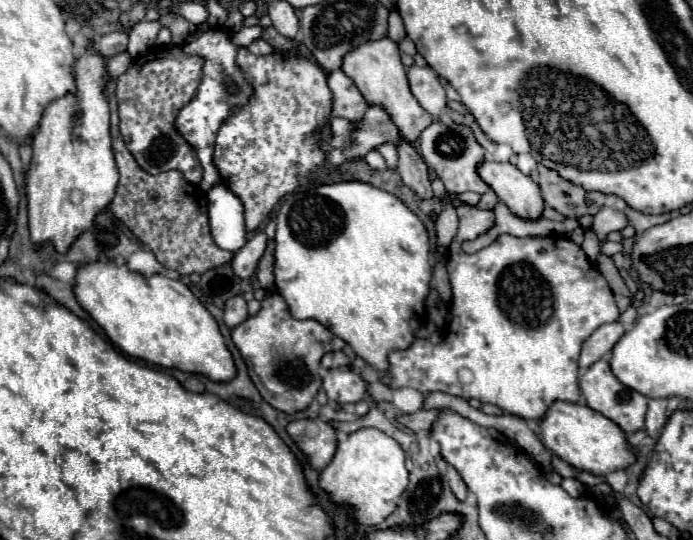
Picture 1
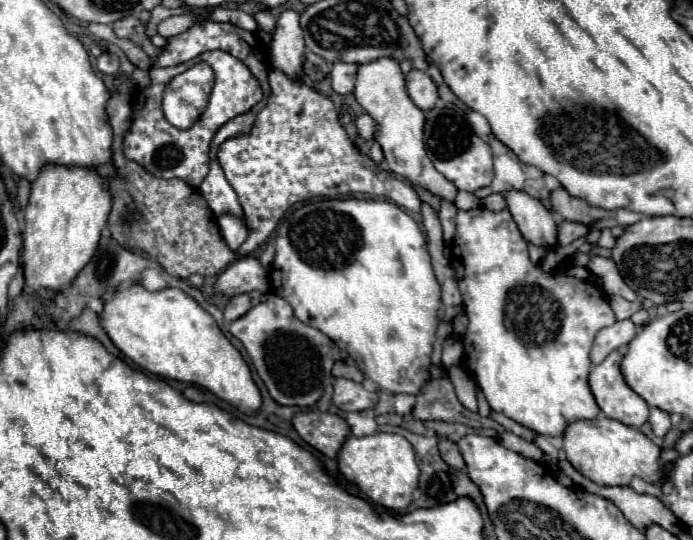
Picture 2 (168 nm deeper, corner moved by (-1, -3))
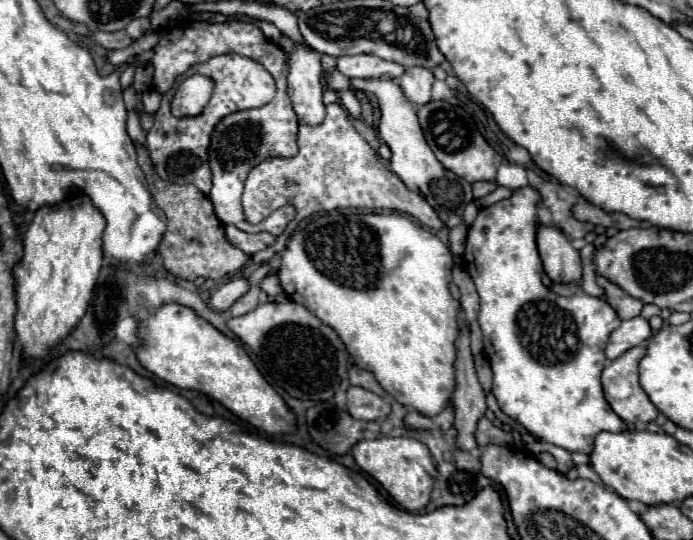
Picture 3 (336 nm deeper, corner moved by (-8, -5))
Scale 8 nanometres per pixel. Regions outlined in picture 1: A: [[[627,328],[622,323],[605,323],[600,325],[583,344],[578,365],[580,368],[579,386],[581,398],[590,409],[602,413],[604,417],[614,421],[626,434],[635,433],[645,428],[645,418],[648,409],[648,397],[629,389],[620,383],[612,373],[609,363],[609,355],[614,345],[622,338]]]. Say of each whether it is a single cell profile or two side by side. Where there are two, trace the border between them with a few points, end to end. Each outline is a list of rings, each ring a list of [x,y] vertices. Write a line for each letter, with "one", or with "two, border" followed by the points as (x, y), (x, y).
A: two, border (607, 357), (599, 358), (580, 371)

